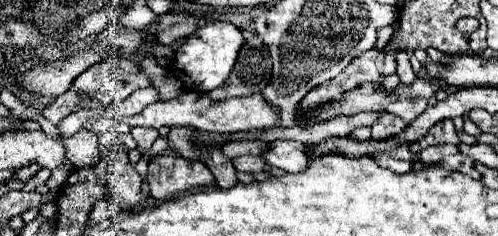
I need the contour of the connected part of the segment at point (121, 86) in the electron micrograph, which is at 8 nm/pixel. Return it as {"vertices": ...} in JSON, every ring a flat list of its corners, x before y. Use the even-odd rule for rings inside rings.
{"vertices":[[102,61,86,69,72,83,76,91,82,91,90,97,98,97,102,105,120,103,130,97,136,89,148,87,150,79,144,71,138,71,130,61]]}

